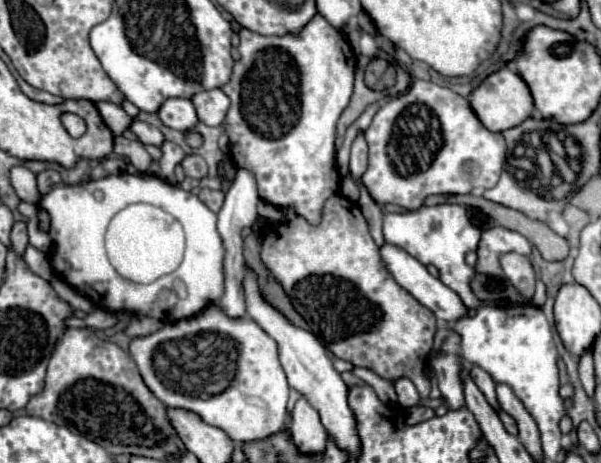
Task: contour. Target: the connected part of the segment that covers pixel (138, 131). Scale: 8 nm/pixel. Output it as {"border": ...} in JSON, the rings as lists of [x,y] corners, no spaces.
{"border":[[[137,117],[131,121],[131,125],[129,125],[129,129],[139,137],[139,141],[141,143],[151,143],[151,145],[161,145],[163,143],[163,133],[155,127],[155,125],[149,125],[149,123],[143,123],[143,121],[139,121]]]}

